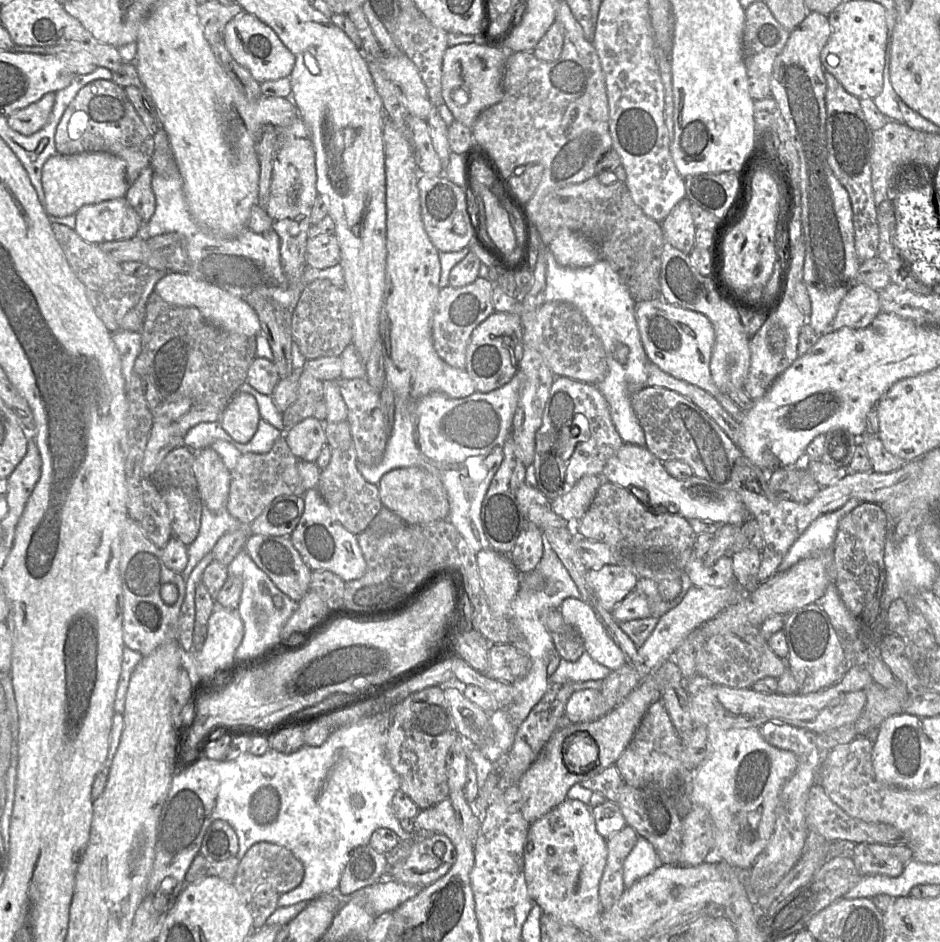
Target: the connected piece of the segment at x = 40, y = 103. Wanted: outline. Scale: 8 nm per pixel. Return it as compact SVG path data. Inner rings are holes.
M46 93L38 101L13 112L7 117L8 125L22 135L32 135L48 122L56 93Z

